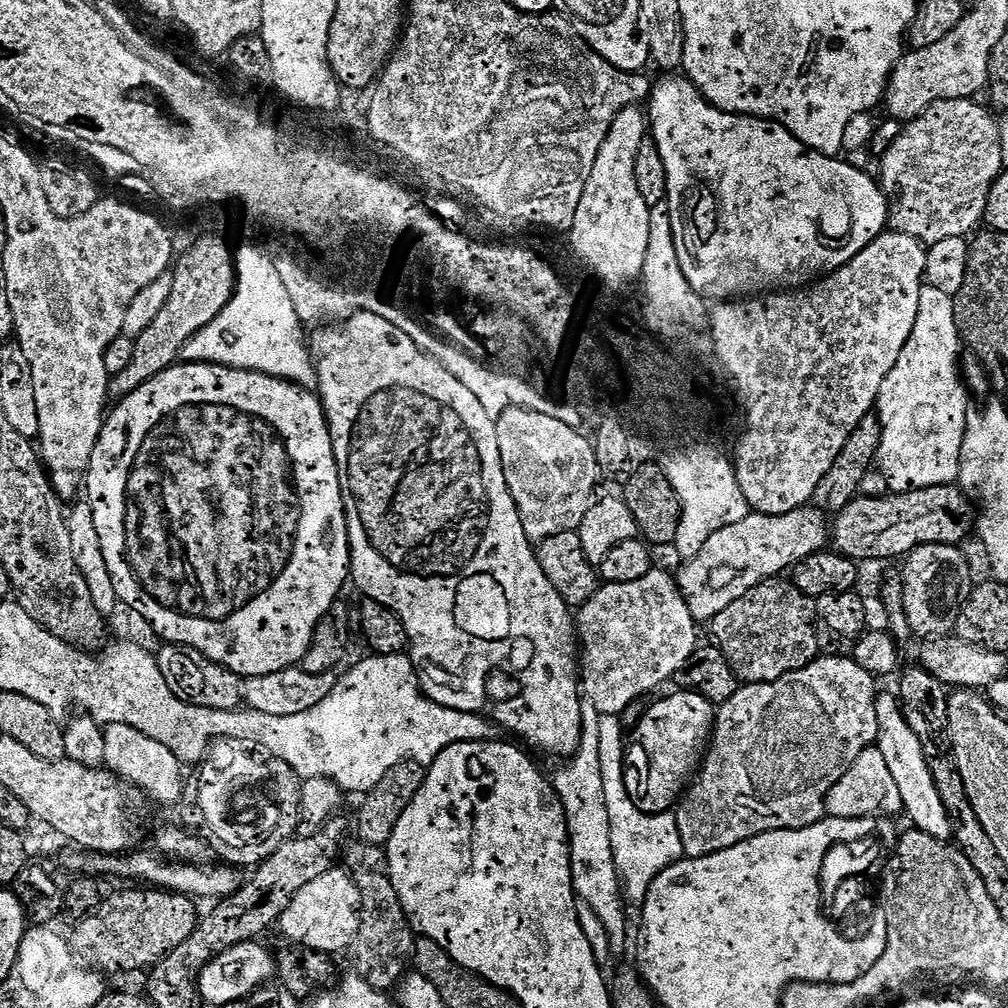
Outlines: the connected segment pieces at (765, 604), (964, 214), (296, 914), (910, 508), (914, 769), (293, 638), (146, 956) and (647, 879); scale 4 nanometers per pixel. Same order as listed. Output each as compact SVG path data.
M773 578L771 580L764 580L758 586L751 588L746 594L742 594L738 598L738 602L730 602L730 606L726 606L726 610L722 610L722 614L718 614L710 622L712 628L712 636L715 643L722 650L722 654L726 658L726 662L730 662L730 670L734 670L737 681L741 685L746 684L769 684L778 678L782 678L791 672L801 672L808 664L813 664L815 660L821 655L820 636L816 633L818 629L818 621L816 619L816 601L811 596L802 594L802 590L798 590L798 586L792 584L791 579L788 578Z
M975 99L967 100L943 100L942 102L934 102L934 106L930 106L915 120L909 120L903 125L900 137L890 146L888 150L879 157L880 176L878 175L878 183L884 189L884 195L888 197L888 223L891 231L901 232L902 234L910 234L911 237L918 238L925 246L934 245L944 238L958 238L959 236L967 237L969 234L975 233L981 227L984 219L984 211L987 206L987 198L990 196L991 187L994 186L996 179L1000 173L1006 168L1002 156L1002 142L1000 141L1000 125L997 117L992 117L993 113L987 107L976 104Z
M344 866L331 868L322 878L314 878L294 894L294 902L286 906L278 925L292 944L301 944L308 952L336 952L348 950L359 930L361 896L352 875Z
M956 484L930 486L922 490L893 492L884 496L857 495L844 509L835 513L830 524L830 544L841 556L849 560L888 560L891 556L907 557L918 546L923 544L963 545L964 539L974 532L974 504L964 489Z
M881 691L876 697L878 712L878 738L875 747L882 754L886 767L898 786L898 794L902 794L904 812L912 819L911 827L917 832L925 832L934 838L948 842L952 840L950 818L946 814L946 806L942 806L942 796L938 794L938 786L934 782L932 765L929 764L920 739L910 724L906 722L904 710L899 699L888 692Z
M177 362L162 374L150 378L150 382L135 388L117 404L120 405L107 413L104 428L88 463L86 500L92 505L94 530L98 530L102 558L106 558L118 600L138 610L153 626L161 641L200 651L239 678L275 674L297 667L308 652L318 622L326 610L337 603L339 596L336 595L343 590L344 579L349 579L352 562L340 475L319 395L289 380L280 380L262 372L248 372L245 368Z
M136 886L133 892L116 892L112 897L101 899L91 916L85 916L75 925L70 943L79 959L101 974L108 972L140 972L151 969L161 959L173 952L186 938L194 934L198 923L197 901L190 896L182 896L179 892L157 890L152 886Z
M601 716L598 726L598 758L602 762L602 790L606 794L606 810L610 814L610 842L614 850L614 862L618 866L620 875L620 890L624 893L624 899L629 905L643 905L646 894L650 894L650 886L654 878L664 875L664 871L671 864L677 864L684 856L682 838L678 834L678 822L675 815L652 815L643 813L634 806L630 794L626 790L624 781L626 729L620 725L620 716Z

